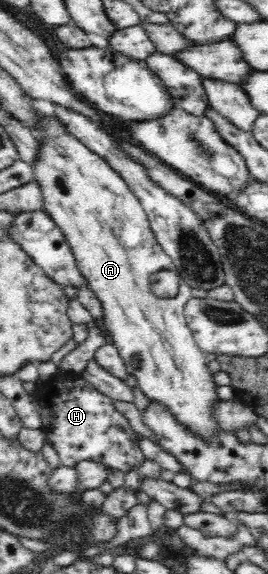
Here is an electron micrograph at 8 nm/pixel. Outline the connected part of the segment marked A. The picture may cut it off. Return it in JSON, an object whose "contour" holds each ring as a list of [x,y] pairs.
{"contour":[[[41,115],[29,126],[36,137],[35,158],[31,166],[31,182],[39,189],[42,209],[63,232],[77,259],[79,269],[105,309],[105,326],[125,359],[128,374],[137,378],[137,384],[149,399],[167,403],[181,422],[207,436],[207,432],[219,428],[209,416],[208,404],[217,396],[213,373],[205,360],[206,354],[194,343],[184,317],[184,309],[192,298],[191,289],[183,278],[179,279],[176,298],[165,300],[155,297],[149,288],[149,275],[160,270],[175,270],[175,265],[164,253],[150,226],[139,198],[134,194],[125,177],[105,157],[91,151],[57,115]]]}

